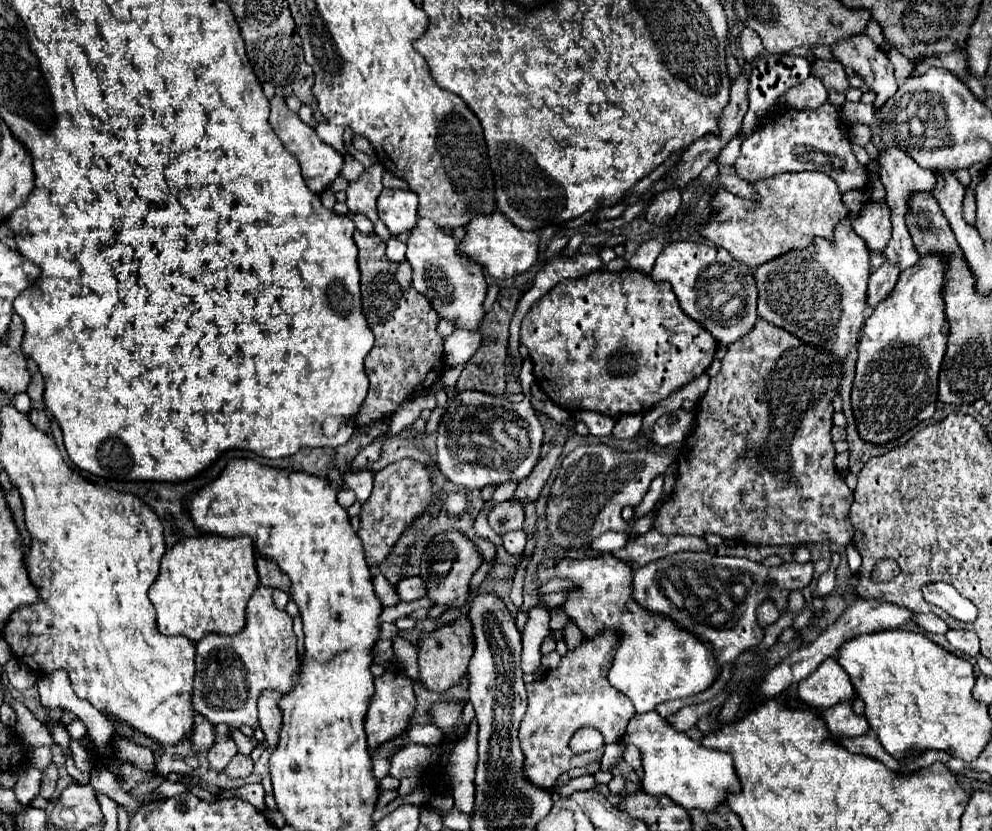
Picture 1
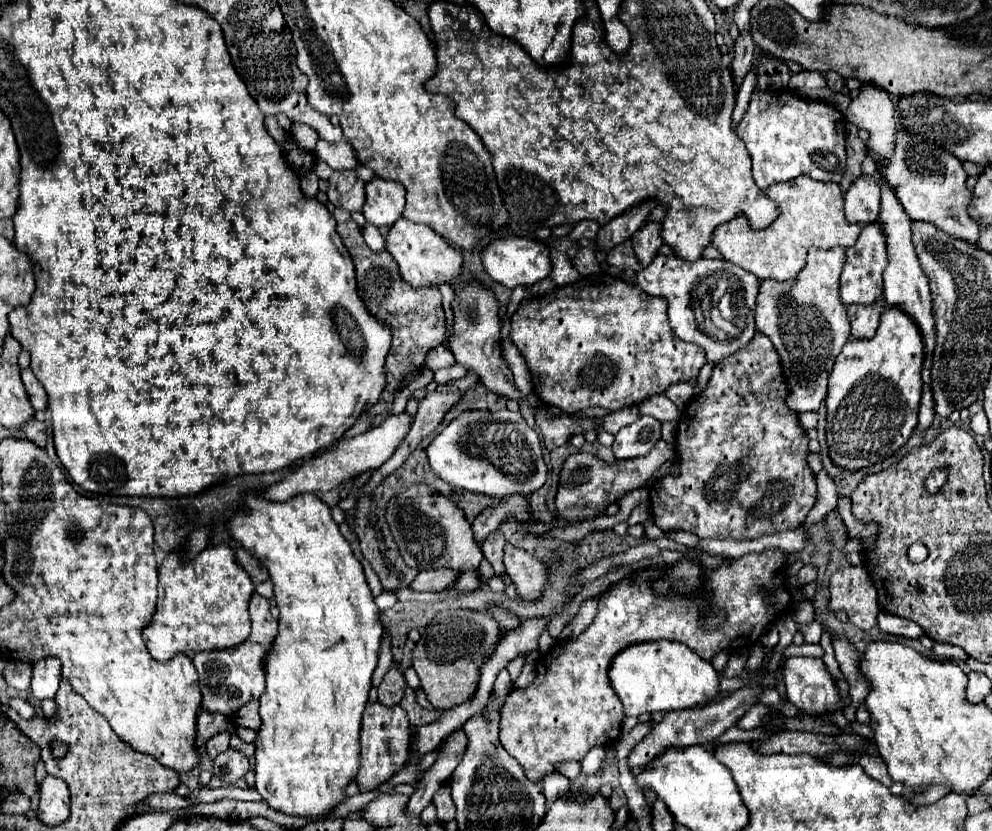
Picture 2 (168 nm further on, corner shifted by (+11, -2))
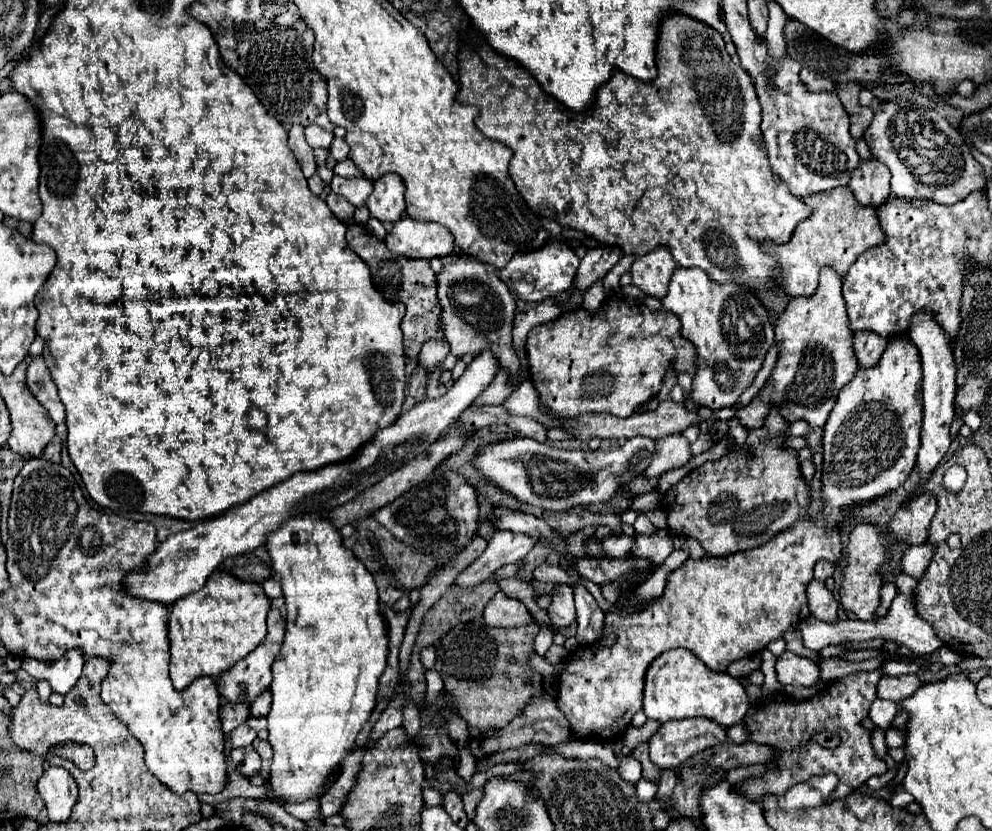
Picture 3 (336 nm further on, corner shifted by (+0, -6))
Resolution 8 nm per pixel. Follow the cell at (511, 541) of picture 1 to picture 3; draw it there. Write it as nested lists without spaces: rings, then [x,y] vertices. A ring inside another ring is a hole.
[[[559,585],[553,593],[553,603],[549,607],[549,617],[557,629],[569,627],[575,623],[575,603],[573,603],[573,589],[569,585]]]

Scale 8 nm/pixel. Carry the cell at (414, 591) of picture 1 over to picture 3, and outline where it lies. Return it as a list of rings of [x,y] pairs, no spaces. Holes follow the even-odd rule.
[[[495,531],[485,553],[473,561],[457,579],[457,587],[475,587],[477,583],[489,579],[497,569],[507,563],[521,561],[539,541],[535,537],[527,537],[523,533],[513,531]]]

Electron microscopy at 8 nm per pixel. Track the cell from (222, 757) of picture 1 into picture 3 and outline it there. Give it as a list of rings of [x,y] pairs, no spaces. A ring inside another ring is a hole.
[[[243,723],[243,725],[239,725],[239,727],[231,733],[231,745],[233,745],[233,747],[247,747],[247,745],[253,743],[255,737],[257,737],[255,729],[249,727],[247,723]]]

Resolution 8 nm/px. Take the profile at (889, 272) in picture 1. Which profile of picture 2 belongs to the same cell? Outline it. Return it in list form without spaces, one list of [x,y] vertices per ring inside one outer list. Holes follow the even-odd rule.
[[[880,297],[882,301],[876,301],[876,305],[848,305],[848,317],[852,323],[852,337],[872,337],[878,321],[880,321],[880,313],[884,311],[884,297]]]

